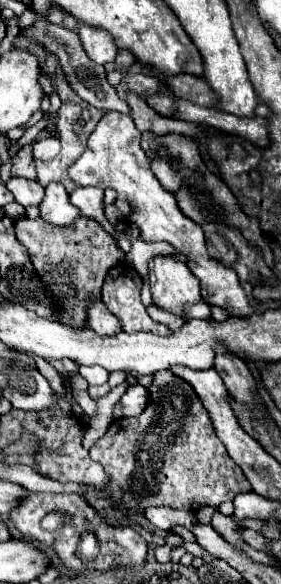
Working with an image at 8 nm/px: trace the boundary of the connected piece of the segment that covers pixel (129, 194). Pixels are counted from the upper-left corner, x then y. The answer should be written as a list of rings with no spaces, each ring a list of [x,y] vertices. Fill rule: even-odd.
[[[108,111],[96,125],[94,133],[90,135],[88,149],[70,167],[68,173],[72,181],[76,181],[80,187],[94,185],[102,189],[108,189],[108,187],[116,189],[118,193],[116,207],[122,211],[126,221],[134,223],[140,229],[142,241],[166,241],[174,245],[180,253],[184,253],[188,257],[186,265],[200,279],[200,291],[206,303],[226,309],[232,317],[244,317],[256,311],[250,305],[236,273],[208,257],[202,227],[190,221],[178,209],[176,199],[170,193],[166,193],[166,189],[158,185],[158,179],[154,177],[154,173],[150,173],[150,161],[140,149],[140,131],[136,129],[134,121],[128,115],[122,115],[118,111]]]

